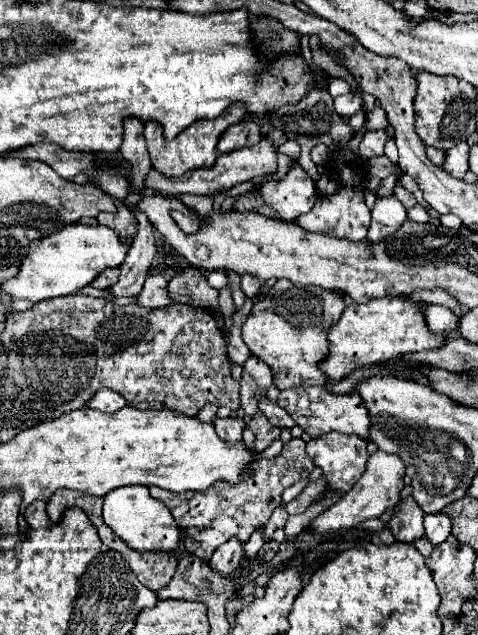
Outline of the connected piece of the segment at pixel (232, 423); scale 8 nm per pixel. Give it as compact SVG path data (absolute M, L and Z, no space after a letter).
M215 418L213 426L221 440L229 444L241 444L241 434L245 428L245 422L241 418Z

